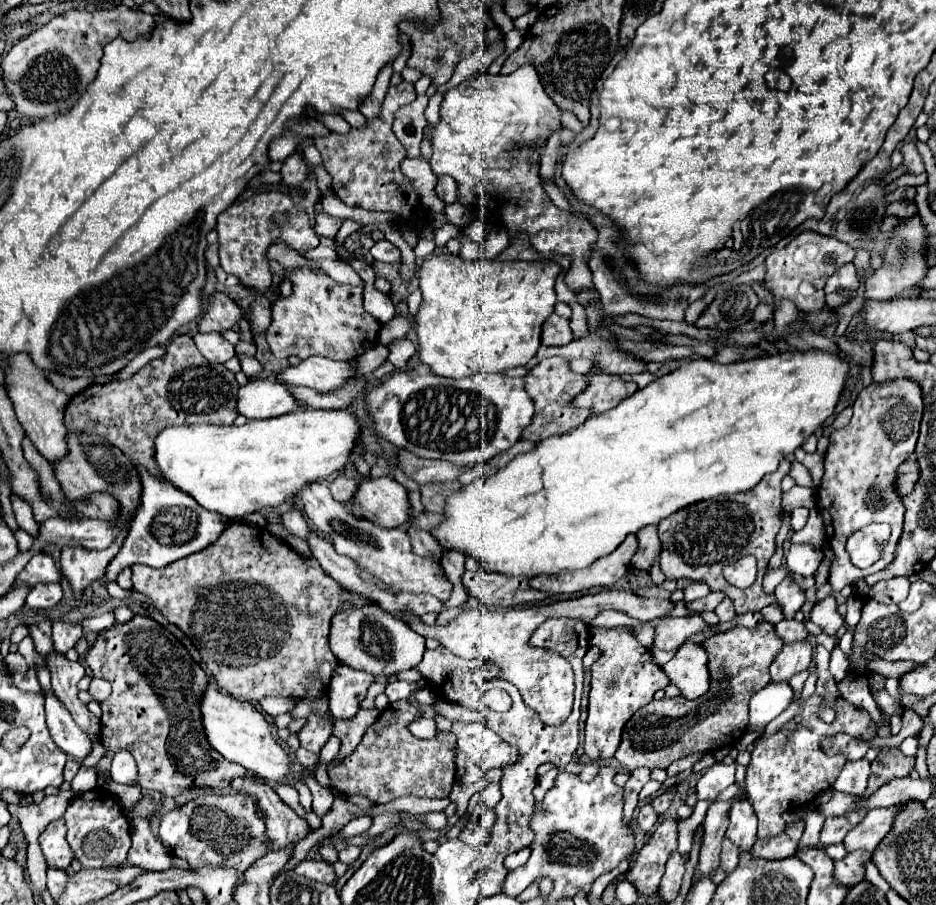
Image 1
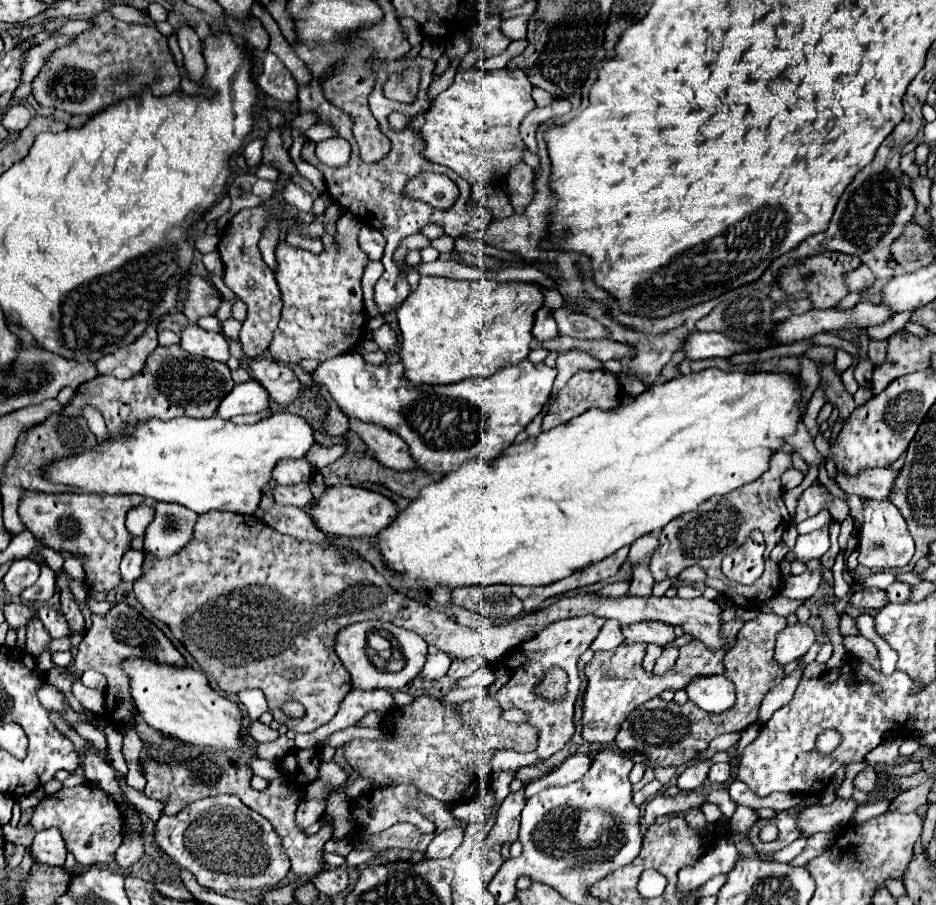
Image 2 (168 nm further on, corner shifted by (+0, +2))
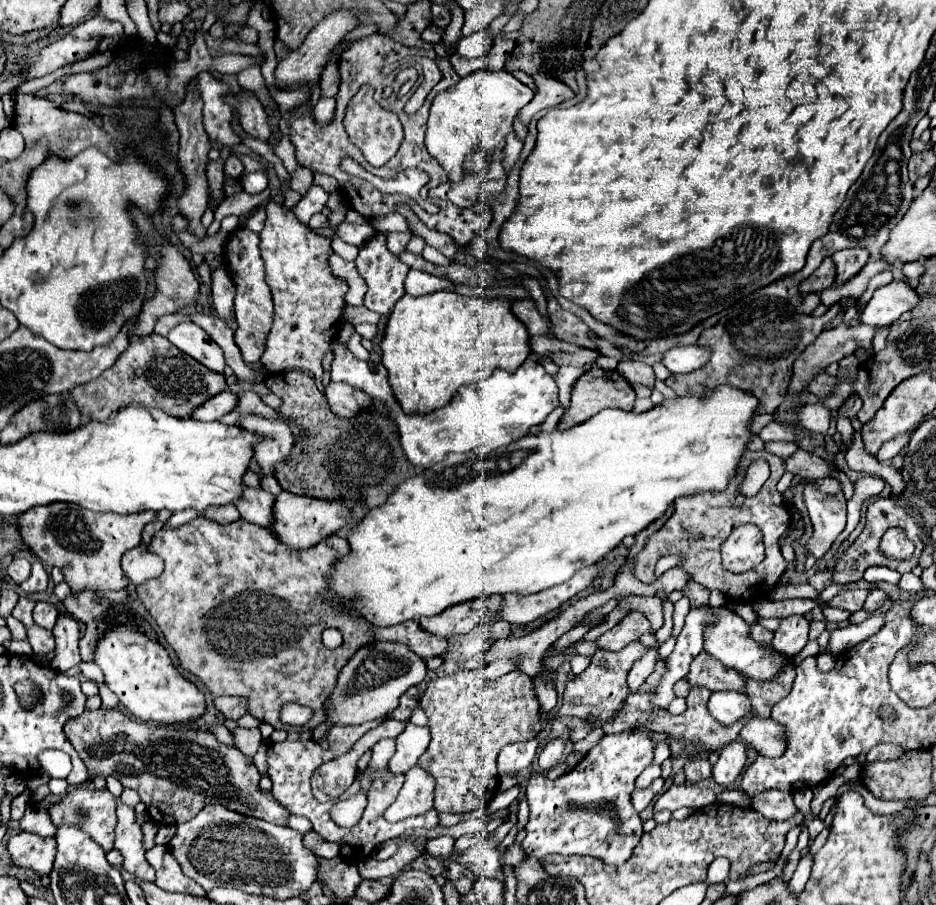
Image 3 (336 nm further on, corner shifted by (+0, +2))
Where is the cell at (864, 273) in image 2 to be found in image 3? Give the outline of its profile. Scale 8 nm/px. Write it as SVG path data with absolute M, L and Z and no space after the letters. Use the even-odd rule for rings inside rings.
M880 272L880 274L876 274L876 276L868 282L864 294L858 298L858 304L864 306L864 304L872 298L872 294L874 294L876 288L880 288L880 286L884 286L884 284L890 284L890 282L892 282L892 272Z

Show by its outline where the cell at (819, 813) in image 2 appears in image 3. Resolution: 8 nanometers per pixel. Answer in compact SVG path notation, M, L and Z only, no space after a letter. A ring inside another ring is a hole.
M780 790L764 792L764 796L754 796L750 798L750 802L754 810L758 810L762 816L770 820L788 820L798 812L796 804L792 802L792 796Z

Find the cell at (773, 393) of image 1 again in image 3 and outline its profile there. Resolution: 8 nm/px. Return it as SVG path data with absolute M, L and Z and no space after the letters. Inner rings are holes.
M722 384L716 388L706 388L704 394L700 396L688 394L684 398L664 400L662 404L642 414L604 408L602 412L590 416L582 424L576 424L568 430L528 434L512 442L510 446L492 450L486 456L476 456L474 452L468 452L468 454L450 452L444 462L436 464L436 468L428 468L424 470L424 474L414 476L412 480L406 480L404 484L400 484L400 488L396 488L396 492L386 500L386 504L372 508L366 514L366 518L358 522L356 528L352 528L352 532L348 534L352 554L348 554L342 562L336 562L334 572L332 572L334 596L340 594L344 596L344 600L356 600L356 604L362 604L360 608L368 612L368 620L372 620L372 624L392 626L392 624L400 624L410 618L416 620L420 616L434 616L436 612L442 612L444 608L452 604L460 604L464 600L484 598L492 594L506 594L506 592L524 596L524 594L534 594L534 592L552 588L556 584L562 584L570 580L584 566L596 564L598 560L606 558L606 554L612 552L622 542L624 536L638 534L644 528L648 528L670 506L674 506L678 498L700 494L700 492L722 492L728 486L728 482L736 476L742 454L748 450L750 438L754 436L750 430L750 424L756 416L758 406L760 402L752 392Z

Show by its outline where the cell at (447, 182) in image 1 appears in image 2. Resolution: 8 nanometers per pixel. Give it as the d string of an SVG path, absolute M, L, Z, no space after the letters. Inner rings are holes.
M416 56L416 58L410 58L410 60L402 60L402 58L396 58L396 60L388 60L388 62L372 62L372 72L376 74L376 86L370 94L370 110L376 112L376 120L380 122L380 128L382 132L392 140L392 150L390 154L382 160L382 162L376 162L376 164L366 164L360 160L358 156L358 146L354 142L354 136L350 132L350 126L352 126L352 120L350 116L346 116L340 108L336 108L330 100L326 100L326 96L322 94L322 84L326 80L326 76L322 78L314 78L310 84L306 86L298 86L298 108L300 112L306 112L306 110L314 110L318 114L318 118L322 118L324 122L330 122L336 132L350 142L352 146L352 154L350 154L350 160L346 166L340 166L340 168L332 168L332 166L326 166L322 164L314 150L316 150L316 142L306 142L304 148L302 148L302 156L312 164L316 166L322 174L324 174L324 180L326 180L326 188L328 188L328 194L336 200L336 204L348 212L352 212L354 216L360 216L362 222L378 228L382 232L382 236L386 238L386 248L384 248L384 256L382 256L382 264L384 264L384 274L380 276L380 280L376 282L374 286L374 302L376 302L376 308L380 314L388 314L392 310L396 310L410 294L410 284L408 280L400 274L398 266L394 264L392 260L392 254L394 250L398 248L400 240L404 240L406 236L410 234L416 234L422 226L434 222L438 226L442 226L444 234L446 236L452 236L452 238L458 238L462 234L470 234L470 232L476 232L476 230L486 230L490 226L490 222L493 220L493 216L490 210L487 208L481 211L472 211L468 202L470 202L470 186L466 184L466 180L462 180L460 176L456 176L450 168L444 168L444 166L438 166L438 164L428 164L428 160L424 160L424 138L420 132L414 132L412 128L402 128L402 130L394 130L390 128L388 124L388 116L392 112L402 112L410 118L422 114L424 108L430 108L430 98L428 98L428 88L434 80L434 70L436 70L436 62L430 60L430 58L422 58L422 56ZM408 66L422 66L422 84L420 84L420 92L418 92L418 98L414 104L398 104L398 102L392 102L388 98L384 98L382 94L382 86L388 78L388 74L392 72L402 72L406 70ZM418 172L440 172L440 174L446 174L460 190L458 194L458 200L456 204L442 212L442 210L436 210L432 206L428 206L426 202L418 202L418 200L410 200L406 196L402 196L402 188L404 184L414 178Z

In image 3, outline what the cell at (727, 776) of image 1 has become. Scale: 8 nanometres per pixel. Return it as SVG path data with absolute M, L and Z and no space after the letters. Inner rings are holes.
M734 740L732 744L726 744L724 750L720 750L720 758L714 764L712 778L720 786L732 784L746 766L746 744L740 740Z

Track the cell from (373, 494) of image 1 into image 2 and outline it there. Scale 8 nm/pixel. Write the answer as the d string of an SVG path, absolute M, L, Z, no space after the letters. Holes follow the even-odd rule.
M332 486L326 488L322 496L314 498L306 506L312 520L316 520L316 528L330 536L346 536L346 538L372 538L382 528L386 528L392 520L396 520L396 506L392 500L378 492L370 492L358 486Z

